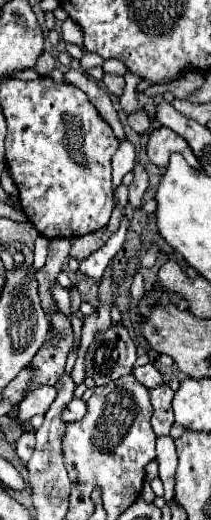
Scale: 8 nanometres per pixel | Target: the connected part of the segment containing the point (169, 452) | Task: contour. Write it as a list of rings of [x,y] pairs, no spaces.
[[[157,437],[157,457],[159,461],[159,479],[165,485],[165,501],[173,499],[173,479],[175,479],[175,467],[177,467],[177,453],[175,453],[175,443],[173,439],[167,437]]]

